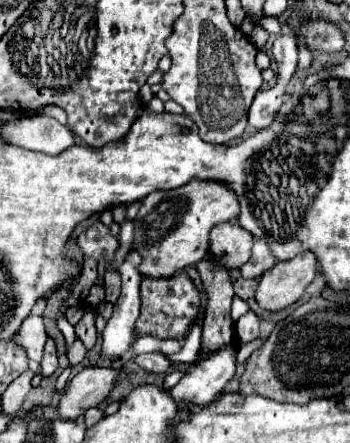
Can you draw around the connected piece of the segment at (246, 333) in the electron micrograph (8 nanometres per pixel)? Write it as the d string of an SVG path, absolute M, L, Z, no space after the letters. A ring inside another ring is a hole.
M247 311L239 321L237 321L237 341L239 343L247 343L251 339L257 339L259 335L259 325L261 325L261 317L255 315L253 311Z

